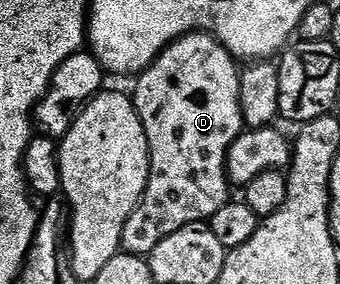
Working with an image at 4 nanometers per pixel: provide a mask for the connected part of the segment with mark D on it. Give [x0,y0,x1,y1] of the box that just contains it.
[122,32,245,256]

